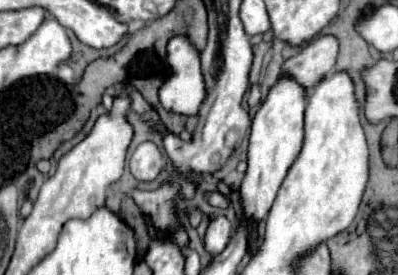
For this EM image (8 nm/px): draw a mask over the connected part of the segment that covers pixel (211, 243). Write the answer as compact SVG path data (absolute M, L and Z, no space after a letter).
M217 216L209 222L209 228L207 228L207 234L205 234L205 250L211 254L211 256L217 256L225 250L225 246L229 244L229 238L231 238L231 222L225 218L225 216Z

